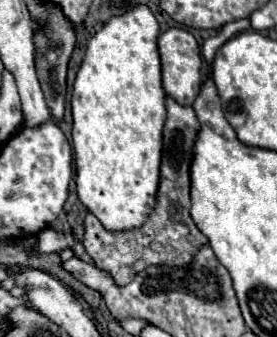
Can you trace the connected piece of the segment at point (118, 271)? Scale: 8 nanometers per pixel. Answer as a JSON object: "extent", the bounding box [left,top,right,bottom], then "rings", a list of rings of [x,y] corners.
{"extent":[83,98,207,286],"rings":[[[165,98],[167,120],[163,128],[163,160],[161,160],[161,182],[157,192],[157,208],[149,216],[149,220],[135,230],[125,232],[107,232],[93,214],[85,216],[85,234],[83,246],[87,254],[93,258],[99,270],[107,272],[117,286],[129,284],[137,272],[147,266],[185,266],[191,262],[195,252],[207,244],[207,238],[195,226],[189,214],[189,166],[193,160],[193,140],[199,130],[197,116],[191,106],[181,106],[173,98]]]}

